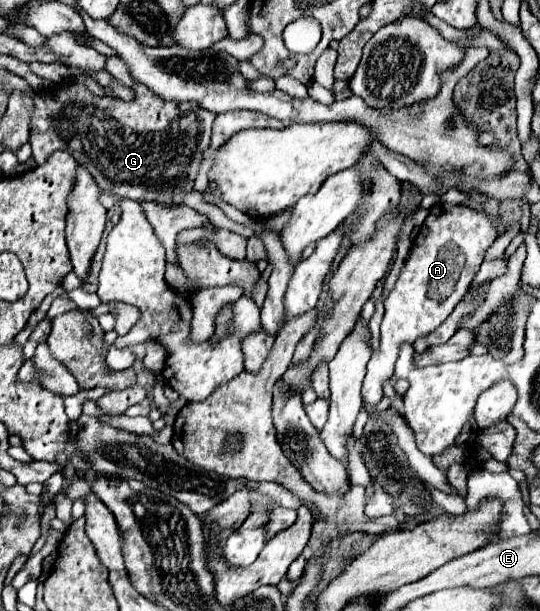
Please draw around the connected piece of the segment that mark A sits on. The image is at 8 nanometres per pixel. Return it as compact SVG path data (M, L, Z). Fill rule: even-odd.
M441 206L429 210L427 220L417 234L411 254L401 268L401 276L385 300L385 316L381 322L381 340L373 352L365 382L362 385L364 402L377 405L383 398L383 386L393 378L395 362L401 344L413 344L417 338L431 334L443 324L451 310L465 296L471 280L479 272L485 250L493 244L495 230L487 214L479 214L469 206Z

